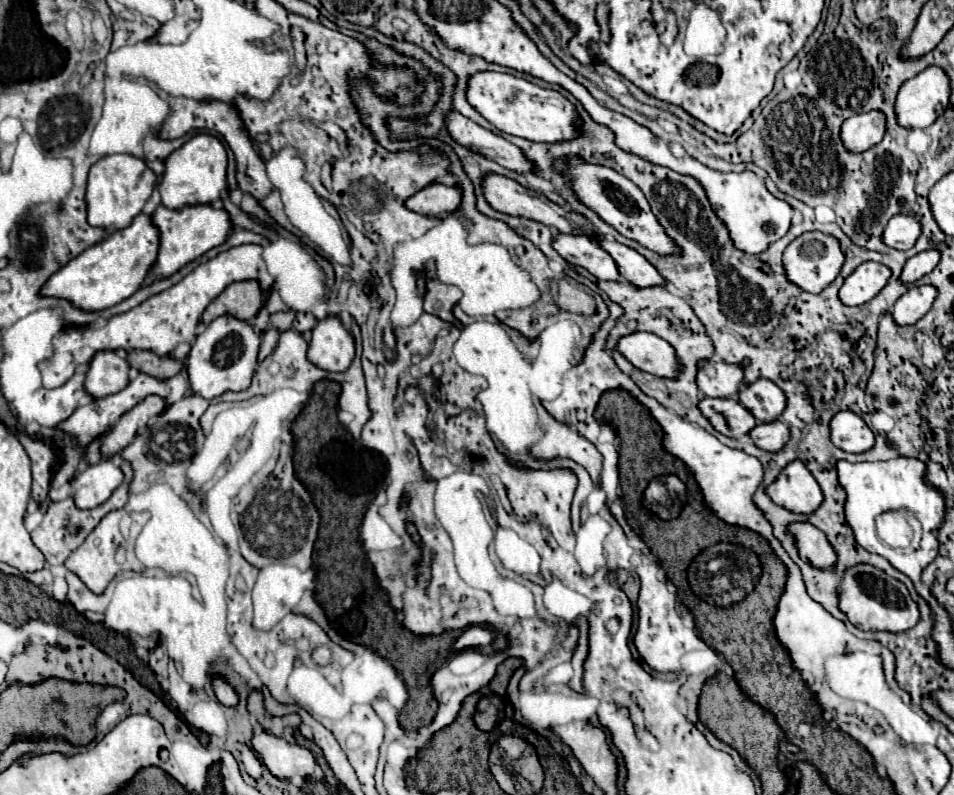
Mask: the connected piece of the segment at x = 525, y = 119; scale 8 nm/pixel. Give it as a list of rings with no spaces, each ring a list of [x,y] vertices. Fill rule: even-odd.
[[[480,71],[468,77],[466,89],[468,103],[496,129],[518,135],[530,141],[566,141],[578,135],[578,113],[574,105],[564,99],[558,91],[542,89],[526,79],[512,77],[508,73],[494,73],[494,71]]]

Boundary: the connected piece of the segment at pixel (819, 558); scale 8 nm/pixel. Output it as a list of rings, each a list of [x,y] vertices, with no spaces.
[[[796,521],[796,523],[788,525],[788,533],[792,533],[792,537],[796,537],[796,549],[798,549],[798,555],[802,561],[808,559],[814,567],[820,567],[820,569],[834,567],[836,553],[830,547],[824,533],[820,533],[820,529],[816,529],[814,525]]]

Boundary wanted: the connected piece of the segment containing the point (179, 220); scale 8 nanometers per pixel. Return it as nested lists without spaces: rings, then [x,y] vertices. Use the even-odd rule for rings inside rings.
[[[158,205],[156,211],[152,213],[152,225],[156,225],[160,231],[158,257],[156,257],[156,263],[150,267],[150,273],[154,275],[154,279],[168,279],[186,263],[194,261],[208,249],[218,247],[220,243],[226,241],[232,229],[230,215],[224,209],[214,209],[212,205],[196,205],[180,211],[170,211],[164,205]]]

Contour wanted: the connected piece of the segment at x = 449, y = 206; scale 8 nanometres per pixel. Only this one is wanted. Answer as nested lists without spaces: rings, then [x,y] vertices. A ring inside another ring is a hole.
[[[428,185],[420,189],[420,193],[414,193],[404,203],[410,211],[426,215],[426,217],[438,217],[440,213],[452,213],[460,205],[460,191],[456,187],[446,185]]]

